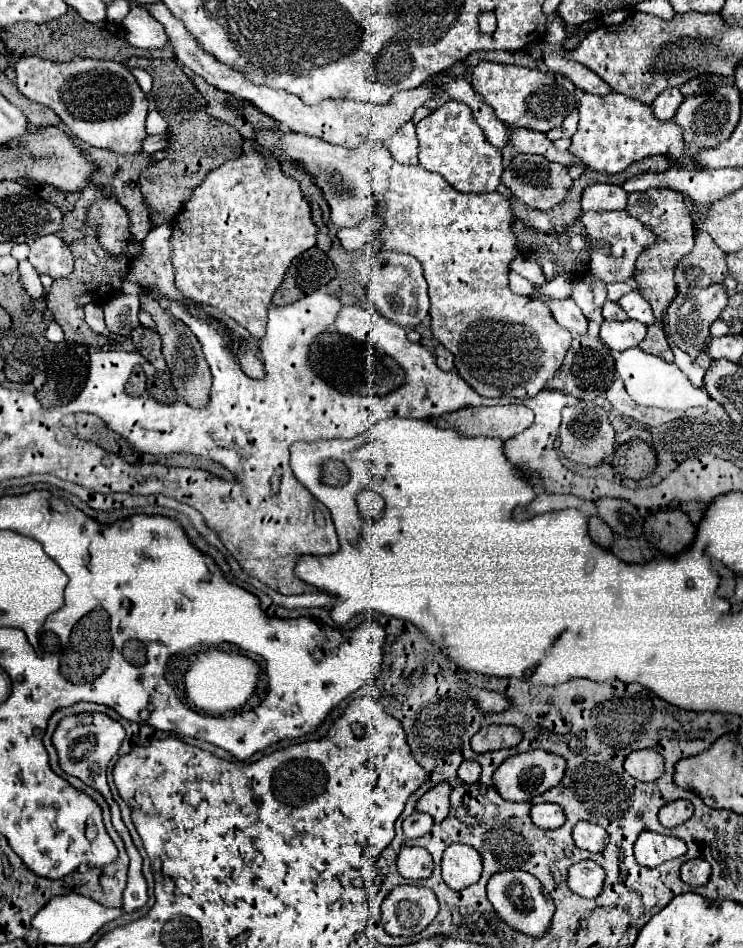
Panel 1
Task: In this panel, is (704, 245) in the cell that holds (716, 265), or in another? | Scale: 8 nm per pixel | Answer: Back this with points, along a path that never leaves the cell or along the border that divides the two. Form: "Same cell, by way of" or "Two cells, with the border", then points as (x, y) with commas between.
Same cell, by way of (710, 255)

